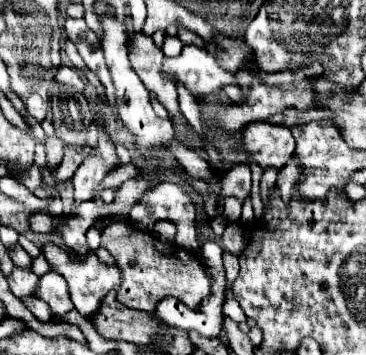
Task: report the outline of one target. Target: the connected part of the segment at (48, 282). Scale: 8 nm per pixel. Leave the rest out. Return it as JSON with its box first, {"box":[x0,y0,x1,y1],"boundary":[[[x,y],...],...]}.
{"box":[34,270,70,316],"boundary":[[[49,270],[40,278],[40,284],[38,284],[34,296],[48,302],[54,316],[64,316],[66,312],[70,312],[68,284],[64,282],[63,276],[53,270]]]}

